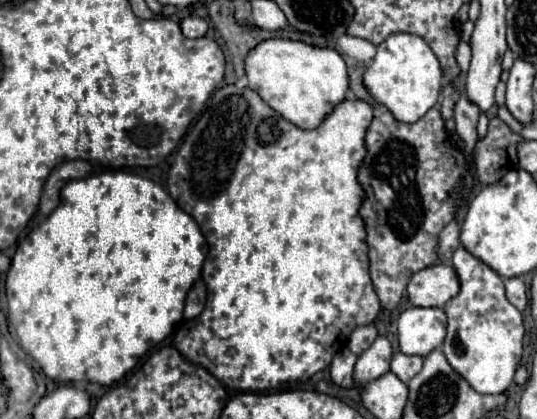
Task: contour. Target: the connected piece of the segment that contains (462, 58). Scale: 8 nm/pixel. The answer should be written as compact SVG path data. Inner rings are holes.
M459 43L459 47L455 49L455 59L457 59L457 65L461 67L461 71L465 73L469 69L469 61L471 61L471 47L469 43Z

